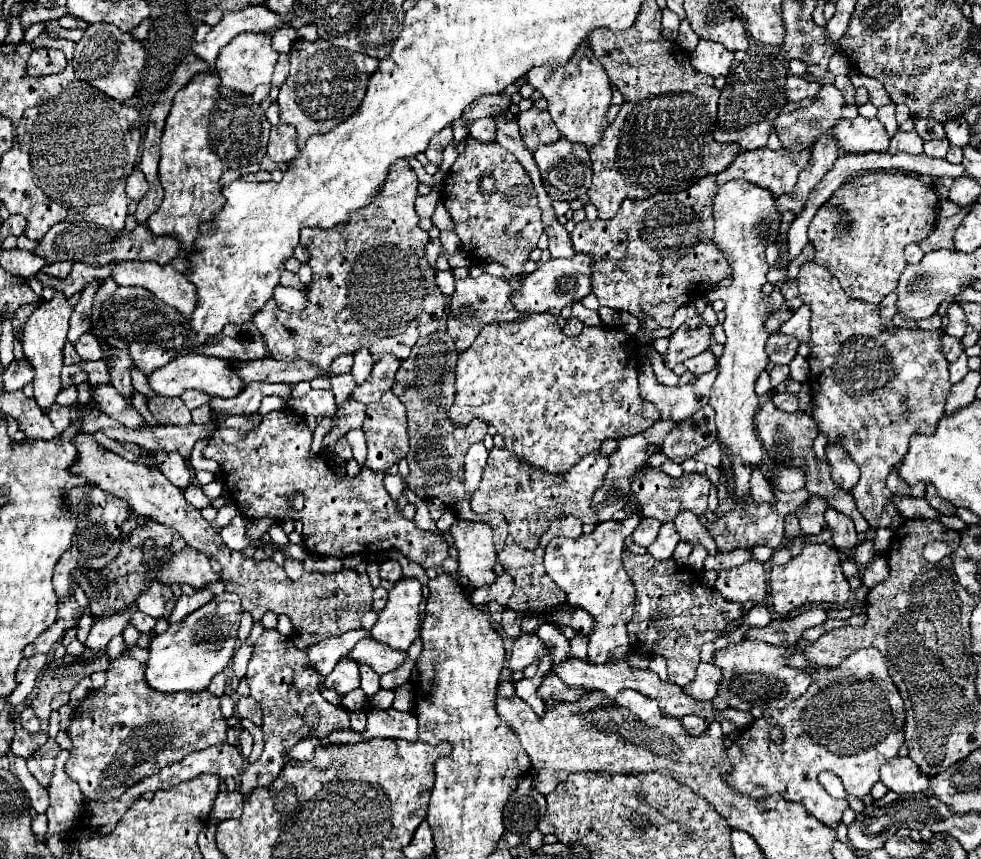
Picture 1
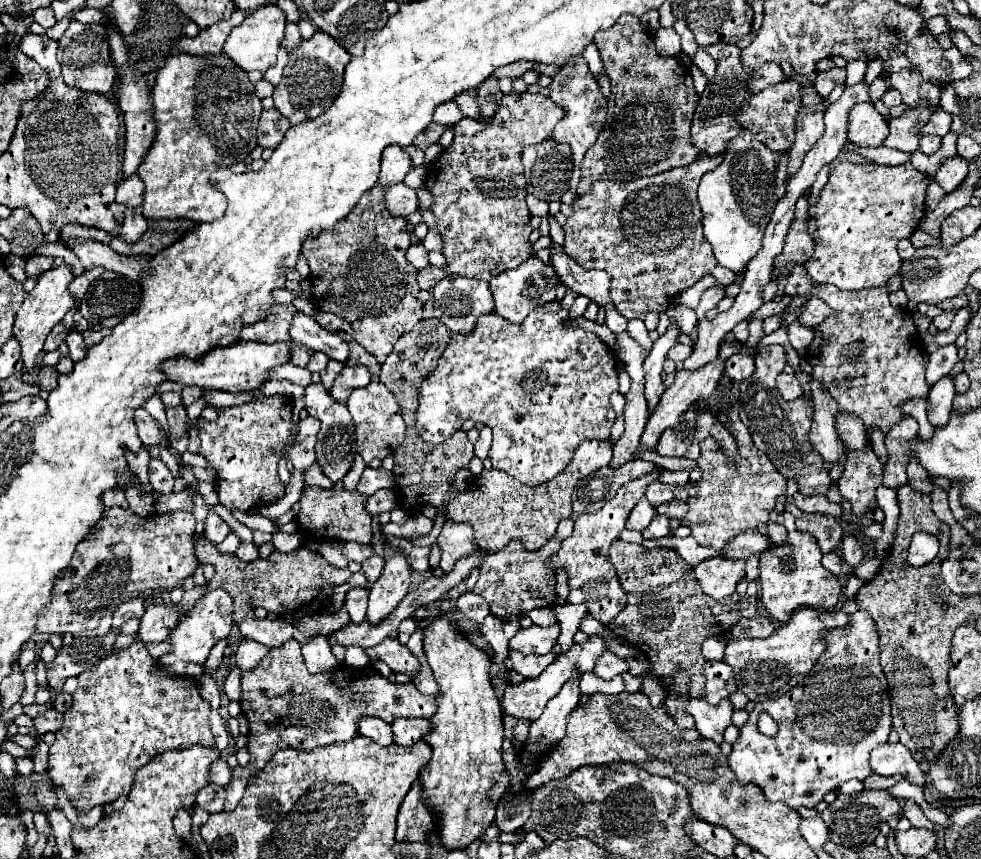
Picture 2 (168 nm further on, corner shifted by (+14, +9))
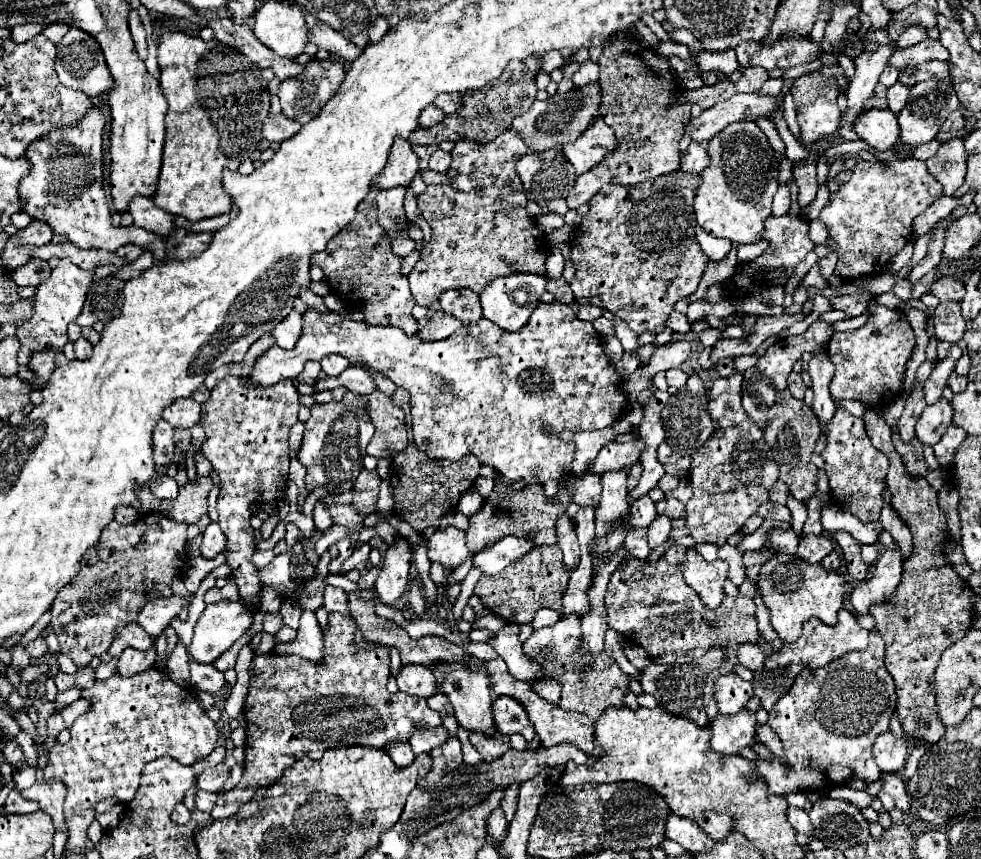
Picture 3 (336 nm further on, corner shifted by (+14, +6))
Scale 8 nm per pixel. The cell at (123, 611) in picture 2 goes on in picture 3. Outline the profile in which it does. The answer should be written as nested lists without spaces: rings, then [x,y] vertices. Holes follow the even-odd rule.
[[[170,596],[170,598],[158,598],[152,602],[146,602],[140,612],[138,612],[138,624],[152,636],[158,638],[162,634],[162,630],[170,624],[172,618],[178,616],[182,606],[188,606],[190,600],[188,598],[180,598],[180,596]]]

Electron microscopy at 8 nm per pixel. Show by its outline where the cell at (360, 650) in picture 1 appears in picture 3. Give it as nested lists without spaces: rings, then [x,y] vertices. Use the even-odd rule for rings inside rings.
[[[402,666],[396,674],[396,682],[402,692],[418,698],[428,698],[438,690],[436,678],[428,666]]]

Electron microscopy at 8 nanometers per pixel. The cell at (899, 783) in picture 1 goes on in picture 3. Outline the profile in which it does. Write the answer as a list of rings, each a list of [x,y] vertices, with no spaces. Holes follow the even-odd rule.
[[[884,732],[876,738],[874,748],[872,748],[872,756],[876,766],[882,772],[900,772],[906,764],[908,758],[908,744],[904,738],[896,738],[890,732]]]

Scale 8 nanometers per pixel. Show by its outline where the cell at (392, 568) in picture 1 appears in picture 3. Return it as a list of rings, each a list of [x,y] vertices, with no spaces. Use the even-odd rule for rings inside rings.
[[[370,566],[370,568],[362,574],[362,578],[358,580],[358,586],[360,586],[360,588],[374,588],[374,582],[376,582],[376,578],[378,578],[378,570],[380,570],[380,568]]]

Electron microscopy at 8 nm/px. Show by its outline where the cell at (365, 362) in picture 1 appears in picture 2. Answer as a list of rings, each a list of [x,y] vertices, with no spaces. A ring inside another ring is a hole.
[[[294,315],[290,323],[290,337],[312,351],[322,351],[330,359],[346,363],[348,359],[348,345],[334,333],[322,329],[314,317],[308,315]]]

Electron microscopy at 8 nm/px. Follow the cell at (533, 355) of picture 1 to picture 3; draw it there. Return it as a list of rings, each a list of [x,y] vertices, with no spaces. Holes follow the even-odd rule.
[[[542,302],[530,316],[528,324],[518,330],[518,332],[508,332],[498,328],[494,322],[480,318],[480,322],[476,322],[474,326],[468,328],[460,328],[456,330],[450,338],[446,340],[438,340],[438,342],[424,342],[418,336],[406,336],[400,328],[392,328],[392,326],[368,326],[364,322],[352,322],[342,318],[336,312],[330,314],[320,314],[314,308],[308,308],[302,315],[304,324],[300,340],[296,342],[296,348],[292,350],[280,350],[278,346],[268,348],[262,356],[256,358],[252,372],[244,378],[246,386],[272,386],[280,380],[294,380],[298,378],[298,374],[304,370],[304,364],[308,360],[322,360],[328,354],[340,354],[344,358],[348,358],[350,362],[358,362],[368,366],[370,370],[376,370],[384,376],[388,376],[396,386],[402,386],[410,392],[410,406],[412,406],[412,430],[414,430],[414,442],[420,450],[424,450],[430,458],[448,458],[448,460],[458,460],[462,458],[468,450],[474,452],[478,456],[478,460],[482,464],[490,464],[494,466],[506,480],[510,482],[518,482],[524,480],[526,484],[546,484],[548,480],[564,480],[568,476],[572,476],[572,460],[574,460],[574,442],[572,440],[564,440],[560,434],[564,430],[568,432],[580,432],[580,430],[602,430],[606,426],[610,426],[614,420],[618,420],[622,416],[622,408],[626,406],[626,396],[624,392],[620,392],[620,376],[616,370],[612,370],[610,360],[604,356],[602,350],[602,342],[600,342],[600,334],[596,334],[592,322],[584,322],[580,318],[576,318],[576,314],[572,312],[572,308],[568,304],[546,304]],[[548,426],[548,432],[544,432],[542,428]]]

